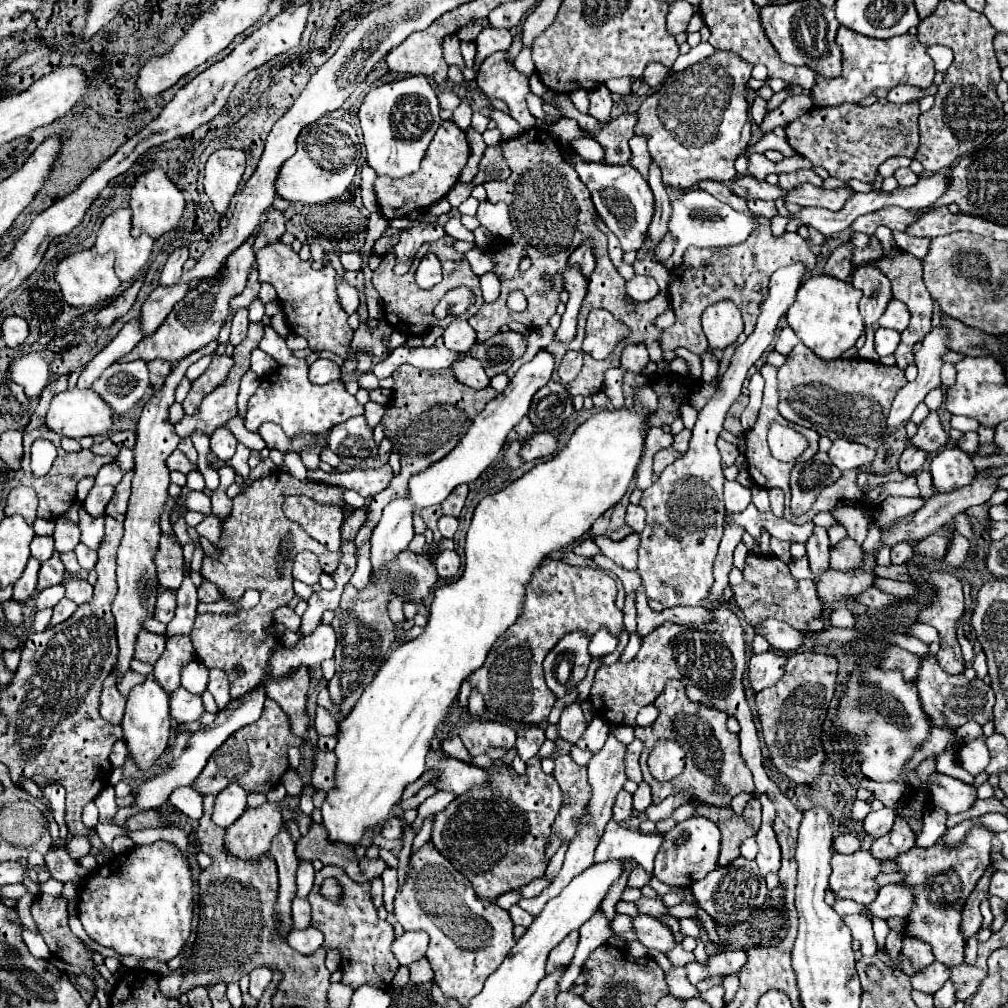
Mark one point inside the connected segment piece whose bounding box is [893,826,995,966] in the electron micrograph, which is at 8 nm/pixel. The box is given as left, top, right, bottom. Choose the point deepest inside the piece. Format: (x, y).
(942, 880)

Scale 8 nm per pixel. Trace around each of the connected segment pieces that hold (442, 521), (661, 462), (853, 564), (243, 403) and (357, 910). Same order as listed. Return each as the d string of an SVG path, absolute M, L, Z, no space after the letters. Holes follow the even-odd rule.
M441 516L439 518L439 532L443 534L443 538L453 538L457 532L457 518Z
M665 448L665 450L657 452L657 454L655 454L655 462L653 462L653 474L659 476L659 474L661 474L673 460L677 460L677 458L681 458L681 452L677 452L677 450L673 450L673 448Z
M845 536L835 548L831 548L831 568L835 568L835 570L853 570L861 564L863 564L861 548L849 536Z
M249 370L243 378L241 378L241 388L239 388L239 416L243 418L245 416L245 408L247 408L247 400L253 396L253 392L257 390L257 386L259 386L259 376L253 372L253 370Z
M323 866L315 874L315 884L309 894L309 902L313 908L311 926L321 930L325 936L323 948L335 948L341 952L341 972L343 972L341 984L347 984L353 990L357 990L361 984L369 984L375 988L389 988L391 980L399 968L397 958L389 950L395 936L393 936L393 926L387 920L379 920L377 910L369 896L369 884L353 882L337 866ZM329 876L335 878L341 886L341 900L337 900L337 902L323 898L319 892L323 880Z

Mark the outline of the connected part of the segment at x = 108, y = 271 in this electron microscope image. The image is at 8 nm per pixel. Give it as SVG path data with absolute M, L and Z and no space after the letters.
M81 250L61 258L55 270L55 280L61 288L63 300L71 306L91 306L91 308L101 308L107 302L111 302L121 284L121 280L115 274L114 262L115 254L112 251L105 256L99 256L95 250Z

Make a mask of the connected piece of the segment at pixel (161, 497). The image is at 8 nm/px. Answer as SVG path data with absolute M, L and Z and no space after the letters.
M217 340L209 342L209 346L203 346L201 350L195 350L189 354L189 358L181 358L165 378L165 384L161 390L157 390L151 400L145 404L139 422L137 422L137 444L133 448L135 452L135 478L132 480L131 498L129 498L129 508L124 521L124 535L119 550L117 550L117 584L119 592L113 600L113 616L115 616L115 628L117 628L117 642L119 642L119 678L129 670L129 664L133 660L133 650L135 650L135 636L141 630L141 622L145 618L153 616L155 608L155 598L159 592L157 584L157 574L155 574L155 562L153 556L159 546L159 514L163 512L165 500L167 500L167 486L169 486L169 468L165 460L169 454L177 448L179 436L175 434L171 422L169 422L169 408L173 404L175 388L185 376L185 370L197 362L199 358L213 354L219 345Z

